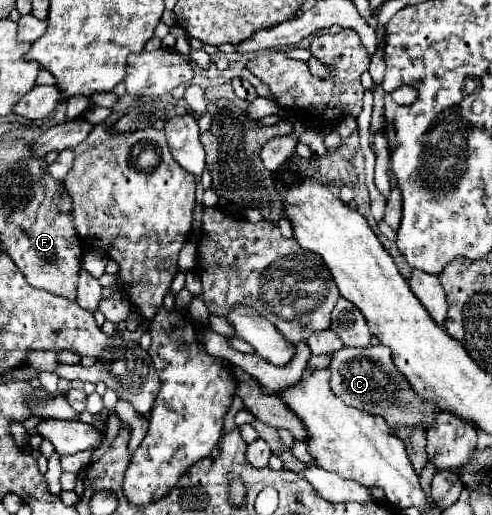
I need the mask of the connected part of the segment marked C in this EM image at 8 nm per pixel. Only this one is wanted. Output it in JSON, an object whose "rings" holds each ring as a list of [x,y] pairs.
{"rings":[[[387,346],[341,348],[331,356],[331,388],[347,406],[383,416],[391,432],[395,432],[399,426],[411,424],[421,424],[425,428],[433,426],[433,414],[439,408],[431,402],[421,402],[421,398],[415,396],[405,376],[391,362],[391,350]]]}

